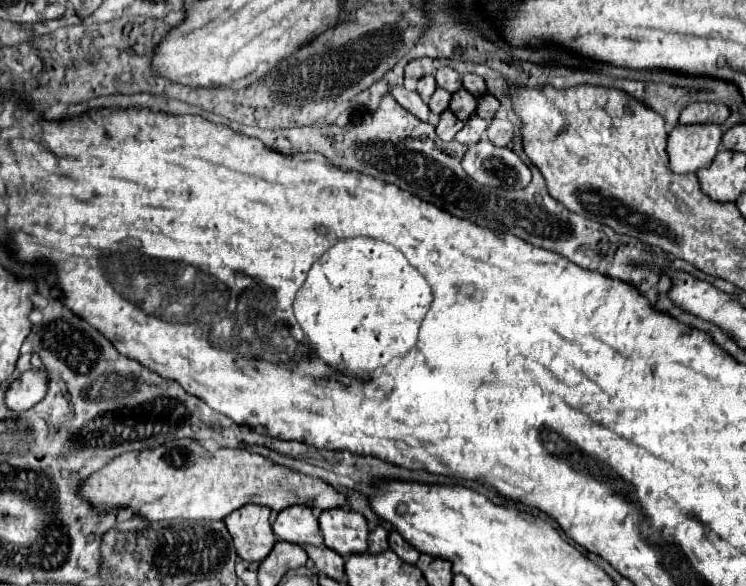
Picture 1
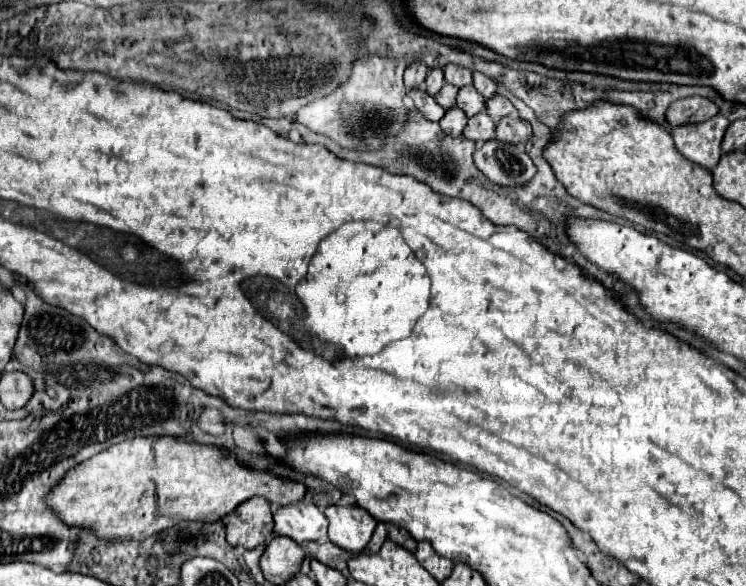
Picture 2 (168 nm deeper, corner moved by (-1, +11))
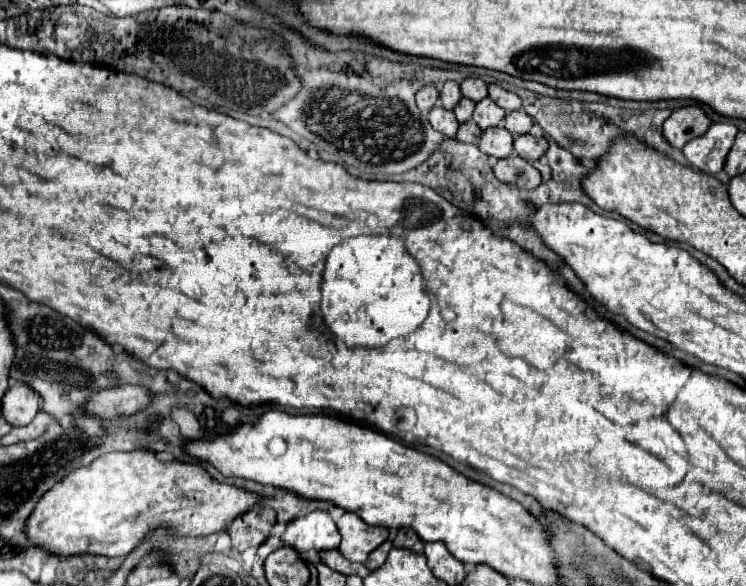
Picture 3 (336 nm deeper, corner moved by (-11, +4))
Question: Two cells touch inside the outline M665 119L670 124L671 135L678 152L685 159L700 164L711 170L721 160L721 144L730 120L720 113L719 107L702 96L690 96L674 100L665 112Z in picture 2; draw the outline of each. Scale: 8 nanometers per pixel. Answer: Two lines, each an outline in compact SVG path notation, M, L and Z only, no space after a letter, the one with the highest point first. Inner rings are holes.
M695 95L674 100L665 112L665 119L672 130L682 124L705 122L717 113L720 113L720 110L716 104L707 98Z
M721 113L705 122L682 124L671 130L675 146L685 159L711 170L721 160L721 144L730 120Z

